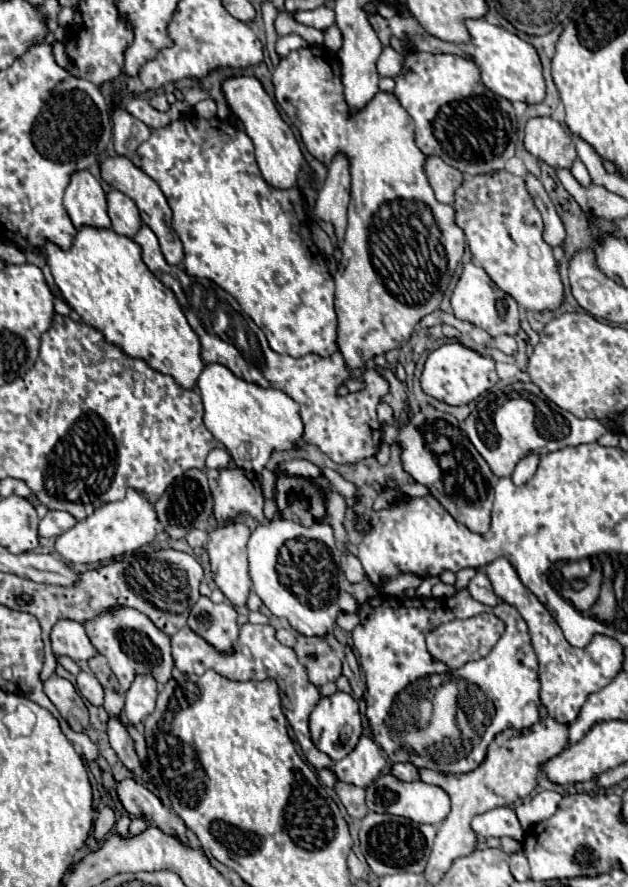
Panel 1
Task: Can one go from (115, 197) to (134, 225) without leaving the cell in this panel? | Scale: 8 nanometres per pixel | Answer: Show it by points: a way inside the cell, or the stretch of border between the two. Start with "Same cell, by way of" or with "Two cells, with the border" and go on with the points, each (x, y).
Same cell, by way of (120, 211)

